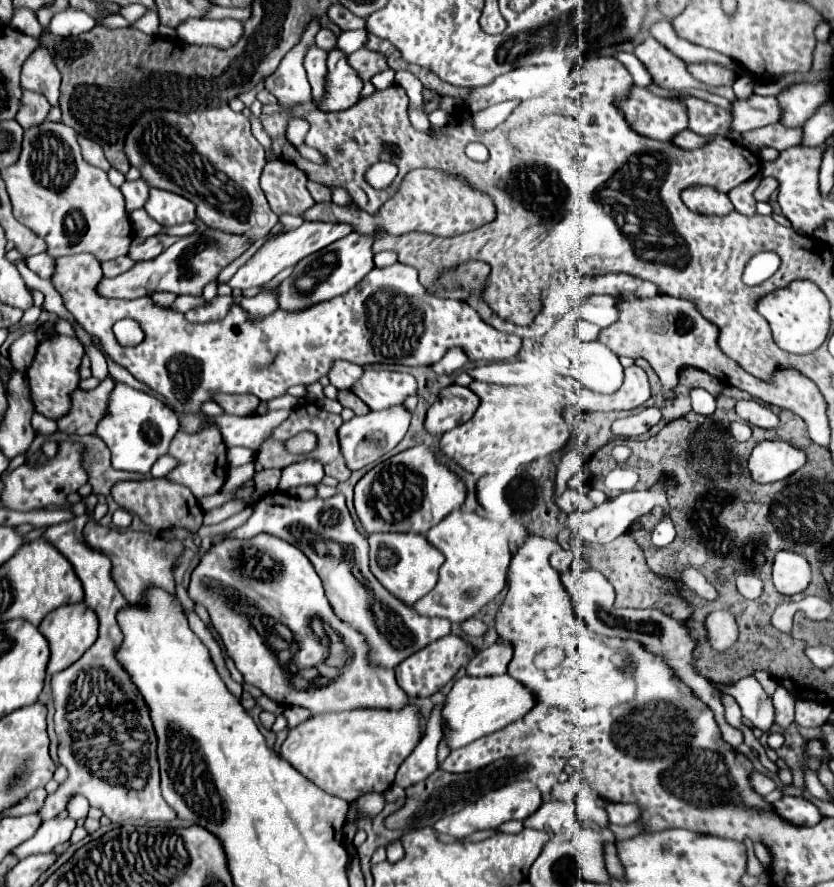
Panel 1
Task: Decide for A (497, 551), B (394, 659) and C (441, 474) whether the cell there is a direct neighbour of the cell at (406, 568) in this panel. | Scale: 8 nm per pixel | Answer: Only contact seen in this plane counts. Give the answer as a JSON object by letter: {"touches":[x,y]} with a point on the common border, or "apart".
{"A":{"touches":[438,569]},"B":{"touches":[379,582]},"C":{"touches":[398,532]}}

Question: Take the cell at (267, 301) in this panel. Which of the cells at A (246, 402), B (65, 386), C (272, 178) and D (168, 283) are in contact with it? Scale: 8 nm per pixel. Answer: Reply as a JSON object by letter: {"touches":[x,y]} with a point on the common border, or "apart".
{"A":"apart","B":"apart","C":"apart","D":"apart"}

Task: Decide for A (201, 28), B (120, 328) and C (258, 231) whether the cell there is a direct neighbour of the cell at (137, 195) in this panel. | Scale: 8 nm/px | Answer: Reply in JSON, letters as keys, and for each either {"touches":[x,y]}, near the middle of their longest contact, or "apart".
{"A":"apart","B":"apart","C":{"touches":[146,181]}}

